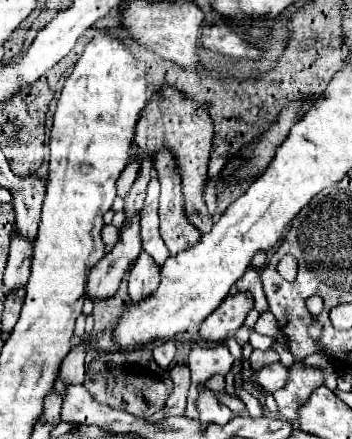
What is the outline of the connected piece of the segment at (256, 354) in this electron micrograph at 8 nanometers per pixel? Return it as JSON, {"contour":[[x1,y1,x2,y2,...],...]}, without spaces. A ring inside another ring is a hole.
{"contour":[[268,349,268,351,252,351,252,355,250,355,252,369,262,369,268,363,274,363,274,361,278,361,278,355,272,349]]}

